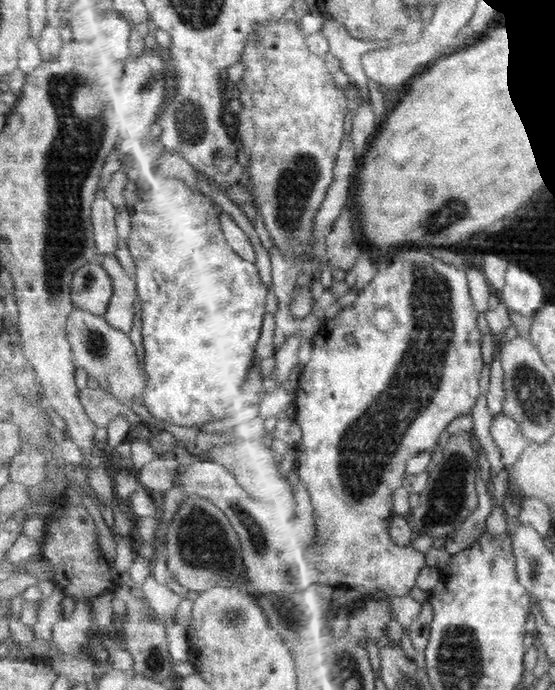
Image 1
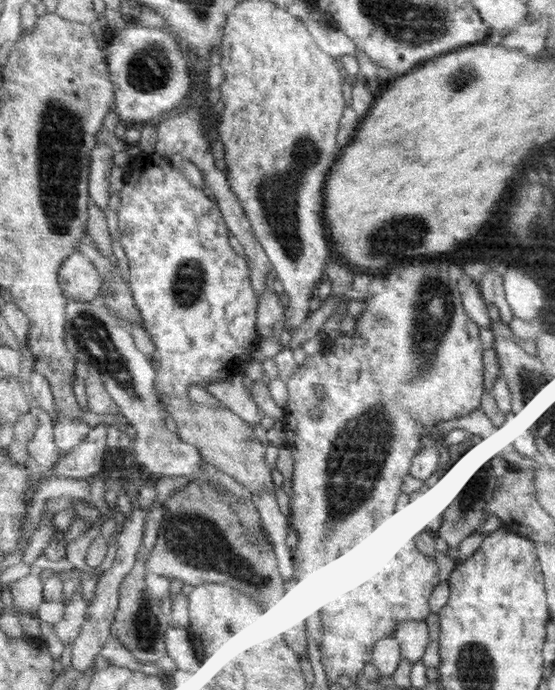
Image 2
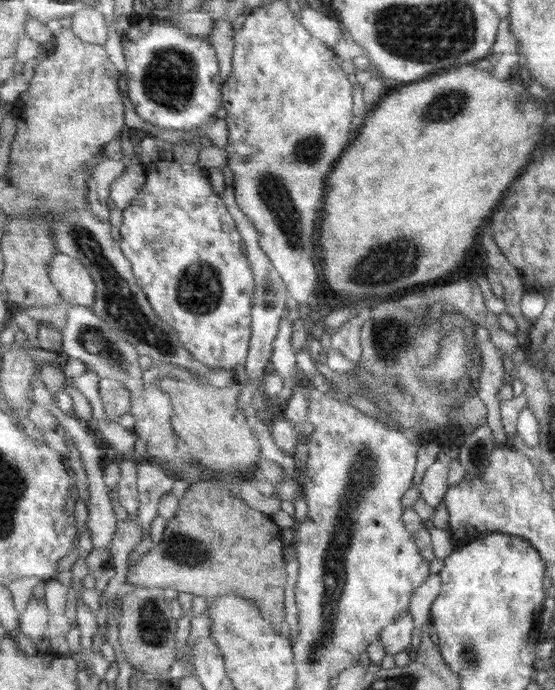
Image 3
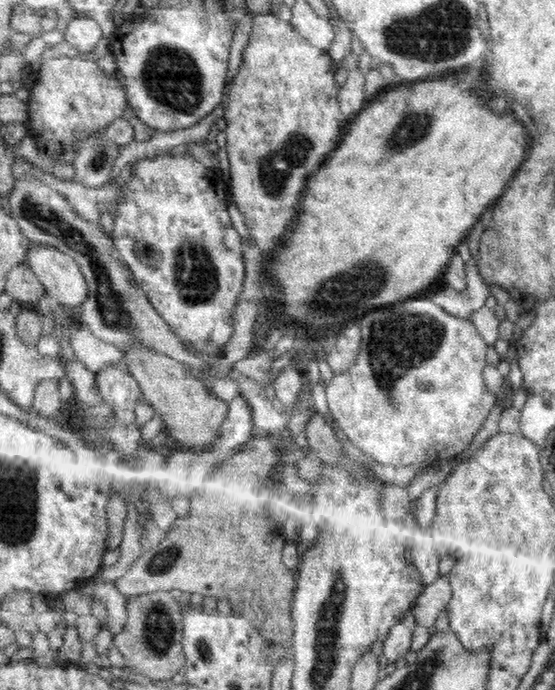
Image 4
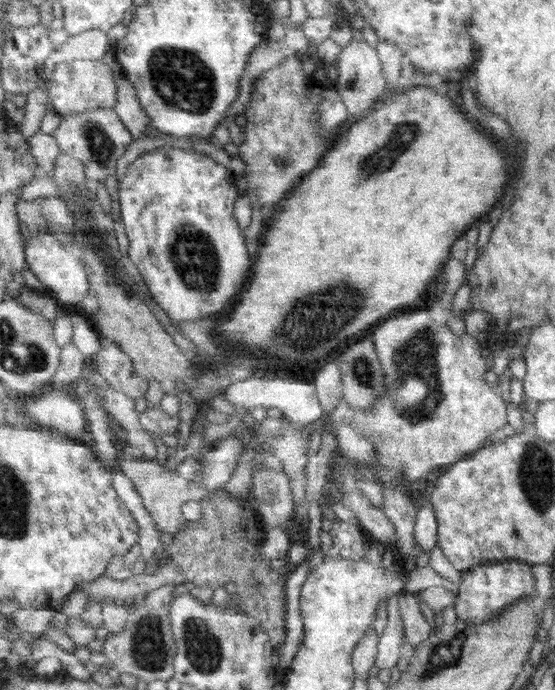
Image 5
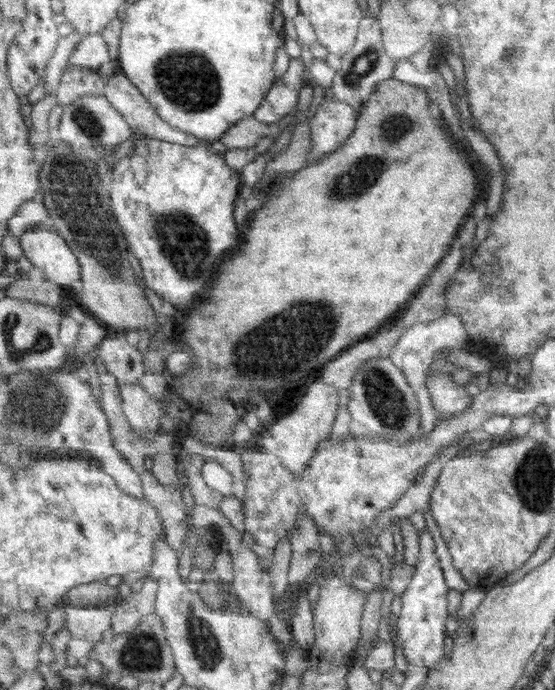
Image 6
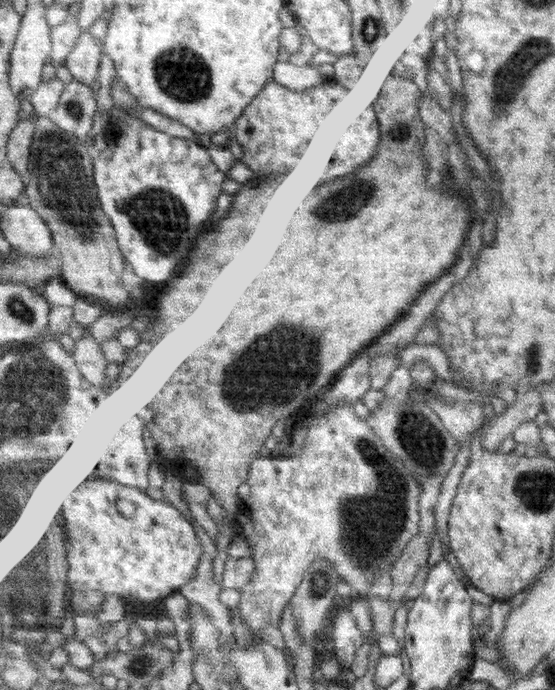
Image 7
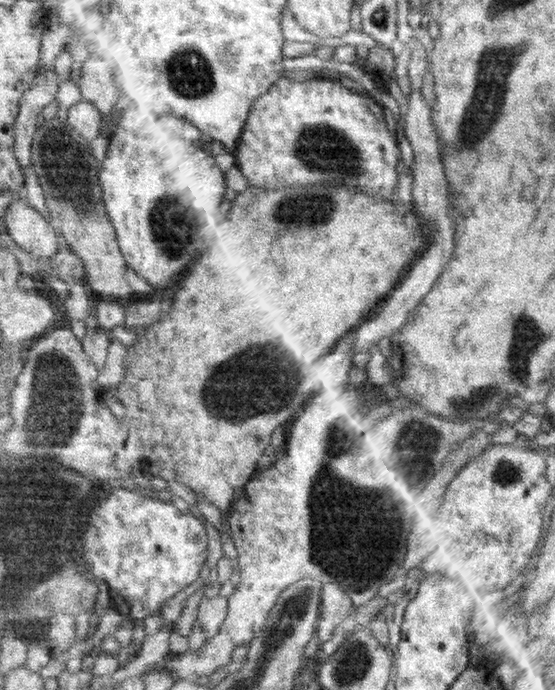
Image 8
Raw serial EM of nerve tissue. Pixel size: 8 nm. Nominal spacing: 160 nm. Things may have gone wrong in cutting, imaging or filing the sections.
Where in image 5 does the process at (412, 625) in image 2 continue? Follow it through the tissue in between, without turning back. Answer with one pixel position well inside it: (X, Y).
(391, 645)

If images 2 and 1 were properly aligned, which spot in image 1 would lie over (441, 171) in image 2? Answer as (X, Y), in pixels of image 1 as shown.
(448, 175)

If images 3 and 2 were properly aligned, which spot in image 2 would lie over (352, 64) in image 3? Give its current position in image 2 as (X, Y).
(345, 56)

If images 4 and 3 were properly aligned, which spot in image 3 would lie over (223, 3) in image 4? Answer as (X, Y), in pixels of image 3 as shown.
(228, 4)

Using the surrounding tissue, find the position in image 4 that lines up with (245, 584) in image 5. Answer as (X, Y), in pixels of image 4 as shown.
(250, 585)

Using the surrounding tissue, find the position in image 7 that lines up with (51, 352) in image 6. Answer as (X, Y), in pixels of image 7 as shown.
(38, 343)

